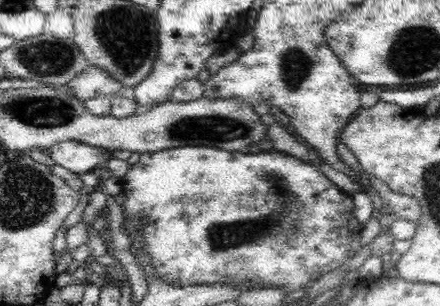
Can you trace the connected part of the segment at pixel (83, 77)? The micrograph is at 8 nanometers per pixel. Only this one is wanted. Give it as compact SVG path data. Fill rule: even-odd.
M91 65L68 81L65 86L69 86L74 91L75 98L82 103L98 95L112 96L116 91L127 93L126 86L114 80L105 70Z

